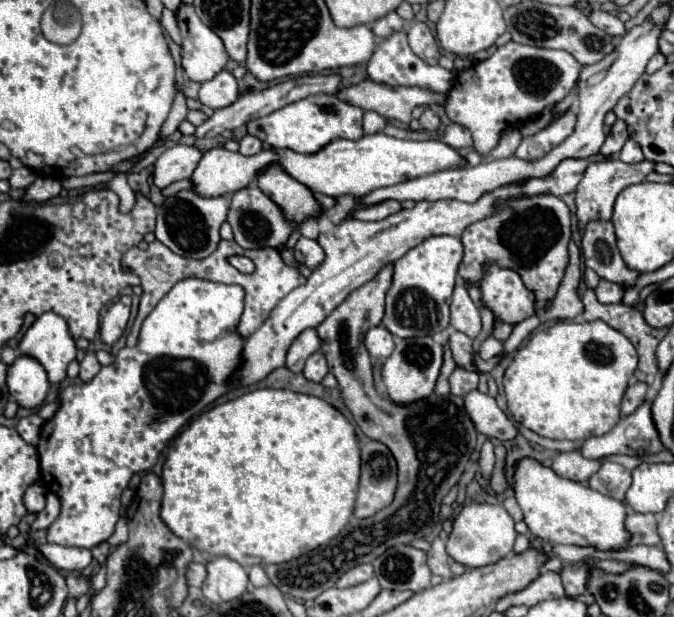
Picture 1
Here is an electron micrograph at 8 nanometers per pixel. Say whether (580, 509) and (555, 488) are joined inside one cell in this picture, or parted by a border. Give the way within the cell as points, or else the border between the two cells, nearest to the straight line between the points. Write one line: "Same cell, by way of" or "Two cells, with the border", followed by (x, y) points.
Same cell, by way of (571, 499)

